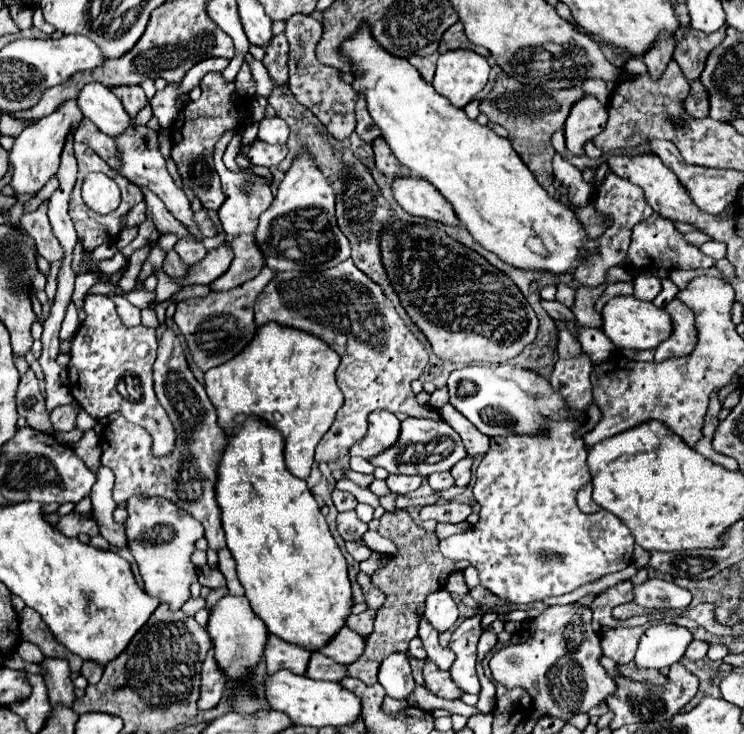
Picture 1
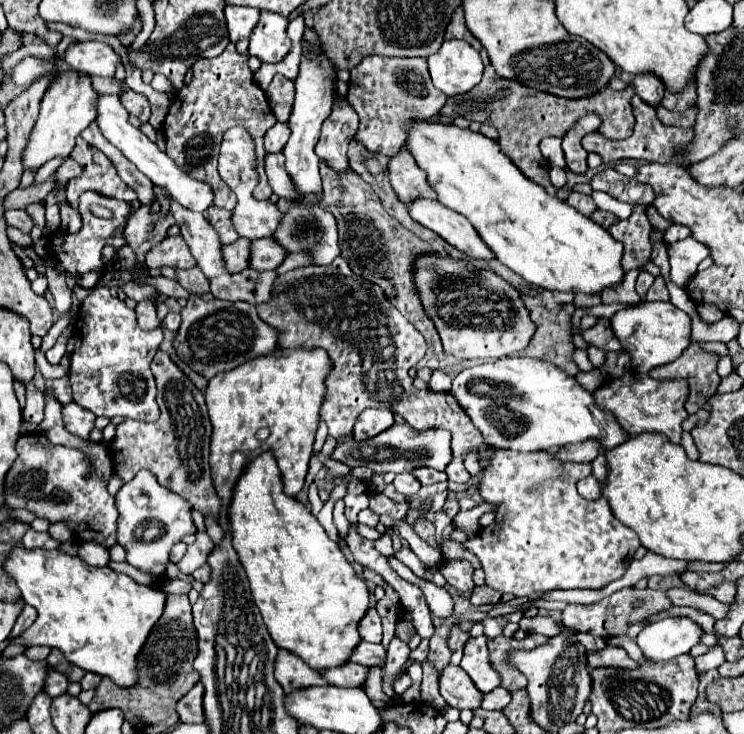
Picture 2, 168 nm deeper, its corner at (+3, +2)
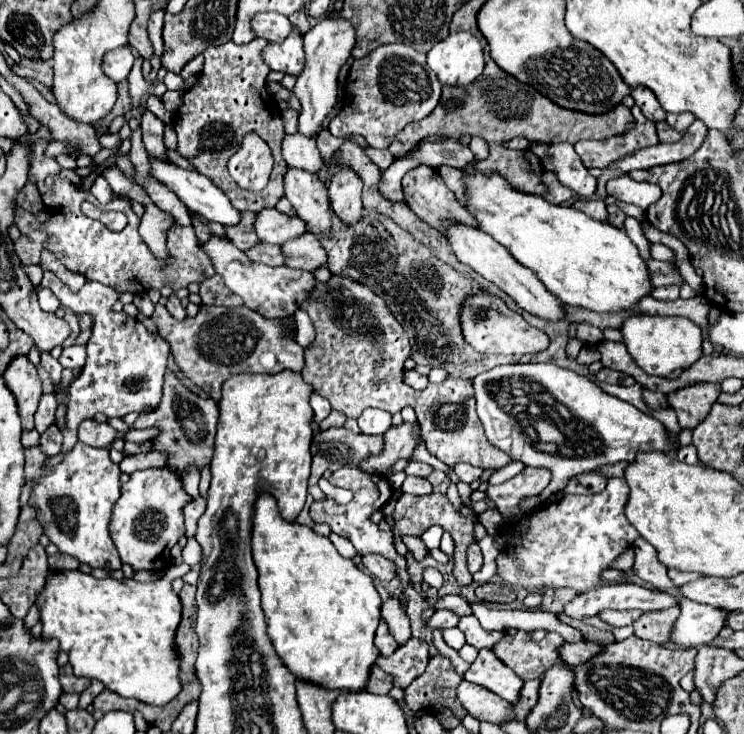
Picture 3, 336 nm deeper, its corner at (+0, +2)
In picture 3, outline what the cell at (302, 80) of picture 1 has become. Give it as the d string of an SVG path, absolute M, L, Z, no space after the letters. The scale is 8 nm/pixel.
M337 166L337 172L329 186L329 198L333 212L345 224L355 224L363 216L361 186L361 180L347 166Z

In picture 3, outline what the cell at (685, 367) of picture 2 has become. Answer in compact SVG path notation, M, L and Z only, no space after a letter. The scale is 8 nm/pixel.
M693 384L669 394L667 402L675 410L679 426L693 430L711 412L719 392L717 384Z

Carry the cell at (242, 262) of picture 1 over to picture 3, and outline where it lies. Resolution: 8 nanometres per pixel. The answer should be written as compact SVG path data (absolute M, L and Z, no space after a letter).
M309 232L295 240L285 242L283 254L287 258L289 268L301 268L301 270L315 272L317 268L327 264L327 252L323 250L321 242Z

